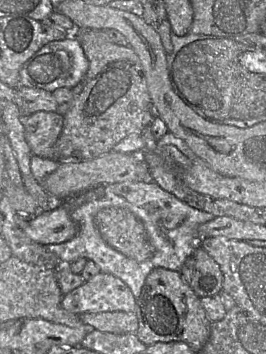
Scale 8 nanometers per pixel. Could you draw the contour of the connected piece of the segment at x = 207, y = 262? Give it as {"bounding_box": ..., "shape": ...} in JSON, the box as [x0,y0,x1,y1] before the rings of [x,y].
{"bounding_box":[190,246,223,296],"shape":[[[199,246],[192,257],[195,259],[190,287],[197,296],[213,296],[222,291],[223,273],[217,262]]]}

